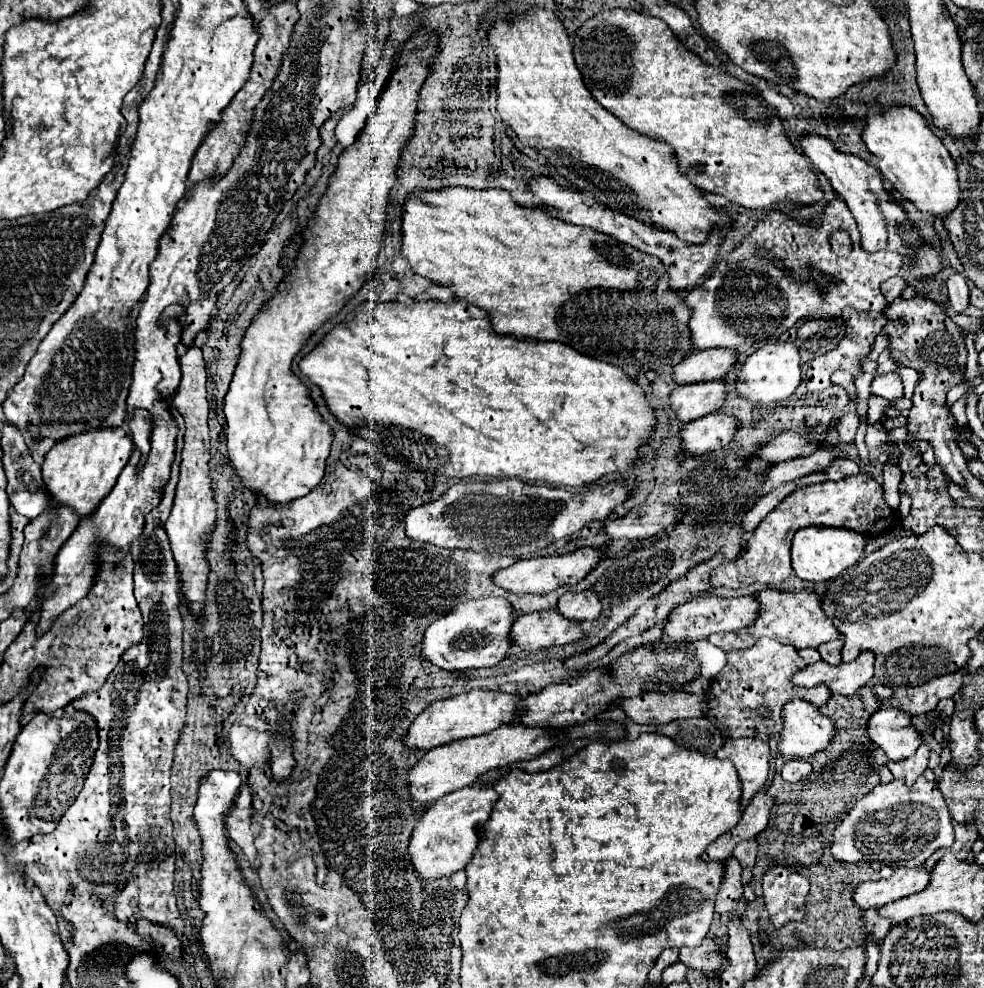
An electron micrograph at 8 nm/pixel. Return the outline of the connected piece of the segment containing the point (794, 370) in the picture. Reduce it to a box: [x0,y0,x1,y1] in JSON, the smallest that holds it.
[734,344,802,404]

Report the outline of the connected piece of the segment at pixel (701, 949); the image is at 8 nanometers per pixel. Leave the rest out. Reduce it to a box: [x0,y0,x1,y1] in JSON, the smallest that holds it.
[682,938,726,972]

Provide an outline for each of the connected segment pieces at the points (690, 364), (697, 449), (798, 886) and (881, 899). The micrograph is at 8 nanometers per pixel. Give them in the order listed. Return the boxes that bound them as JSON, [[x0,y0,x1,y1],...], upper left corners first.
[[674,348,734,386],[680,414,736,456],[762,866,810,928],[852,868,928,912]]

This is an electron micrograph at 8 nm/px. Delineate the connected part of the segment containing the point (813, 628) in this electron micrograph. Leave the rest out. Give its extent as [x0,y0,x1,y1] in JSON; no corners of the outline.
[722,590,840,652]

